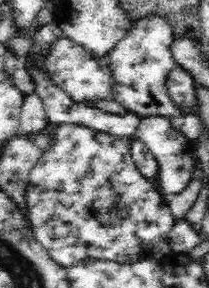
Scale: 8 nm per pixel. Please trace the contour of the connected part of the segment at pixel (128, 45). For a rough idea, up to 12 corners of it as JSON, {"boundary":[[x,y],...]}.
{"boundary":[[164,17],[141,18],[107,56],[110,96],[143,116],[174,117],[182,68]]}

